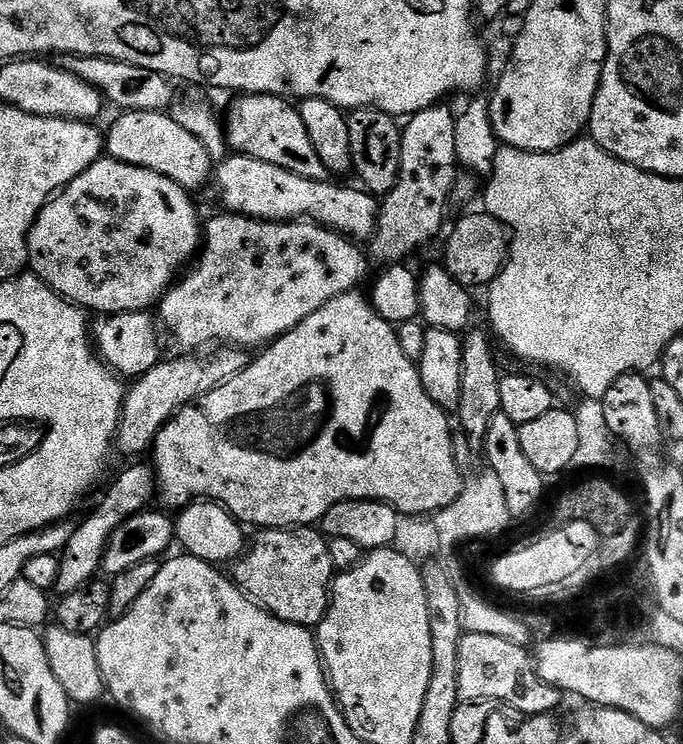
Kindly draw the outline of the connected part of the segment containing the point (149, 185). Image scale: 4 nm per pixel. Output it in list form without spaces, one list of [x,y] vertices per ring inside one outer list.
[[[101,158],[94,162],[74,182],[70,182],[61,188],[51,200],[45,204],[44,209],[38,214],[34,226],[28,232],[28,262],[27,267],[31,275],[46,282],[59,296],[71,300],[73,304],[79,304],[89,313],[111,314],[114,312],[143,312],[159,305],[165,292],[176,283],[178,277],[185,271],[186,266],[193,263],[194,257],[202,247],[202,220],[200,224],[200,212],[196,204],[191,200],[189,189],[178,186],[170,178],[158,174],[154,170],[146,170],[142,166],[130,166],[126,162],[118,162],[111,158]]]

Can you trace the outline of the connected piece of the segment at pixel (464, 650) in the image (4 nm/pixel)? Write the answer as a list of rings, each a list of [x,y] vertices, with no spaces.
[[[482,633],[465,634],[458,646],[458,694],[461,701],[497,700],[500,704],[509,704],[524,718],[555,713],[562,693],[538,675],[535,659],[526,653],[524,646],[515,645],[506,638]]]

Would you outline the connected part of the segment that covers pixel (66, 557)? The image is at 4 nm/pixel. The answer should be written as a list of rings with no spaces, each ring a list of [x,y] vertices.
[[[144,462],[136,464],[125,470],[116,481],[108,488],[108,493],[100,500],[100,505],[85,518],[79,525],[75,525],[72,537],[60,556],[60,573],[55,591],[60,596],[70,594],[82,586],[86,586],[90,581],[97,579],[104,562],[104,551],[118,526],[126,522],[130,517],[145,511],[149,507],[149,500],[155,495],[155,471],[151,465]]]

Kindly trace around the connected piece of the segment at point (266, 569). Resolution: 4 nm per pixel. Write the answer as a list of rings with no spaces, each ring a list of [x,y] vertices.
[[[297,526],[265,531],[253,544],[251,541],[247,545],[244,555],[235,561],[235,568],[236,585],[255,604],[282,622],[312,630],[328,612],[334,569],[325,533],[315,527]]]

